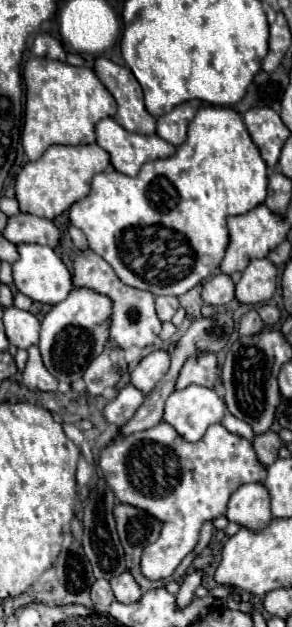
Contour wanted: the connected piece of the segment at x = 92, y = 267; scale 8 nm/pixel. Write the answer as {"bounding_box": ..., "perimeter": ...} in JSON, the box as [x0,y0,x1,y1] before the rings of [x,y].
{"bounding_box":[72,249,162,349],"perimeter":[[[84,249],[78,253],[72,253],[72,289],[92,289],[96,293],[106,295],[112,301],[112,315],[110,315],[110,339],[122,347],[128,349],[132,345],[146,347],[152,345],[158,339],[158,333],[162,329],[162,323],[154,311],[154,295],[150,291],[142,291],[130,285],[124,285],[112,267],[96,255],[92,249]]]}

